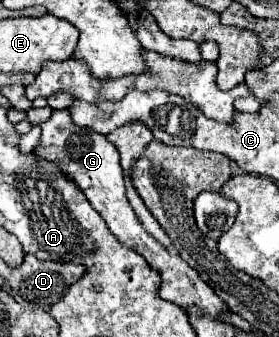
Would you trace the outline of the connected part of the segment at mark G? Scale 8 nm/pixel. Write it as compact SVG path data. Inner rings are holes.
M66 109L54 111L52 117L48 121L44 121L40 127L42 127L42 139L40 139L40 147L34 153L40 159L46 159L46 161L58 165L62 169L62 173L78 185L78 189L86 195L90 205L102 215L102 219L106 221L110 231L116 235L116 239L122 245L130 247L132 251L140 253L152 269L156 267L156 271L162 277L158 295L164 301L170 301L182 309L198 307L200 313L204 313L206 317L210 317L214 321L218 321L222 317L222 313L230 313L228 305L214 293L214 289L208 283L204 283L200 279L196 269L192 269L180 255L176 255L170 249L166 249L164 245L160 245L144 229L142 221L138 219L130 201L126 199L118 151L110 145L110 141L106 141L104 135L94 133L92 129L78 129L76 125L72 125L70 113L66 113Z

